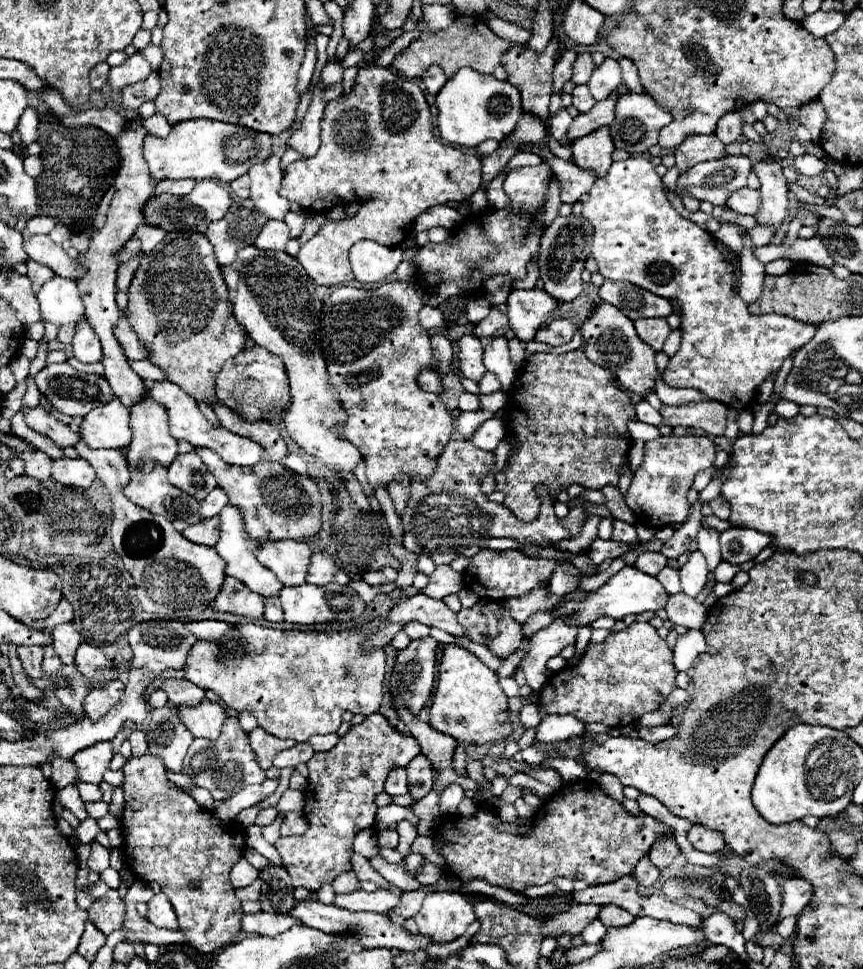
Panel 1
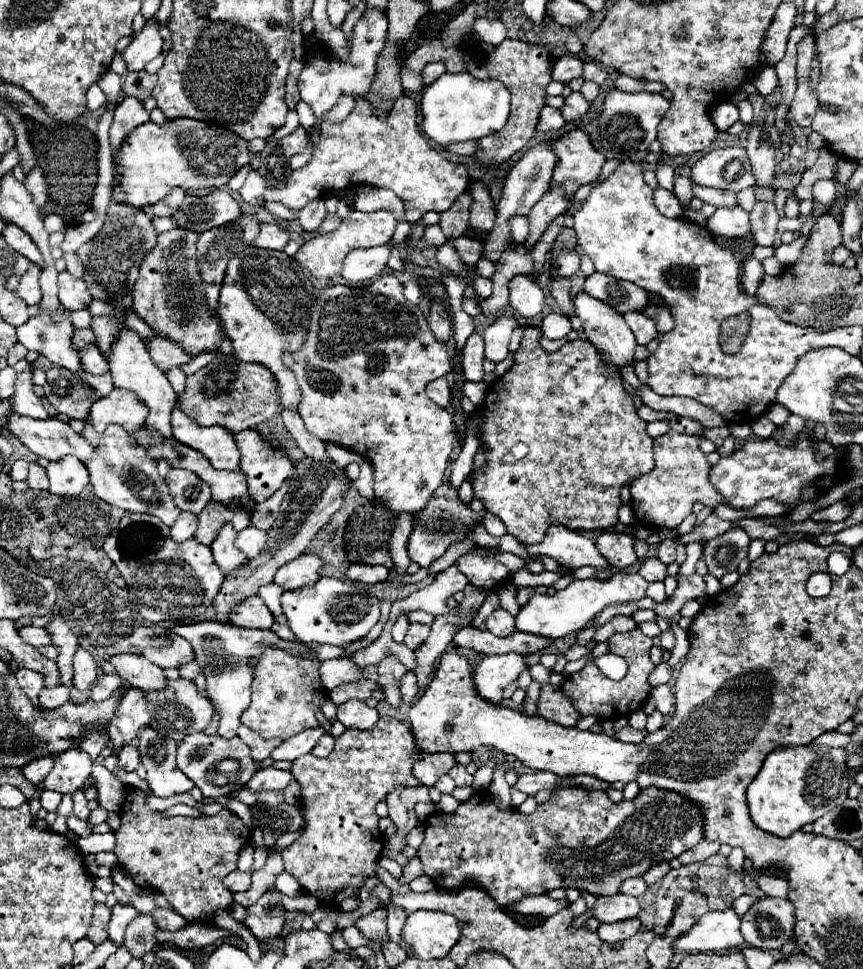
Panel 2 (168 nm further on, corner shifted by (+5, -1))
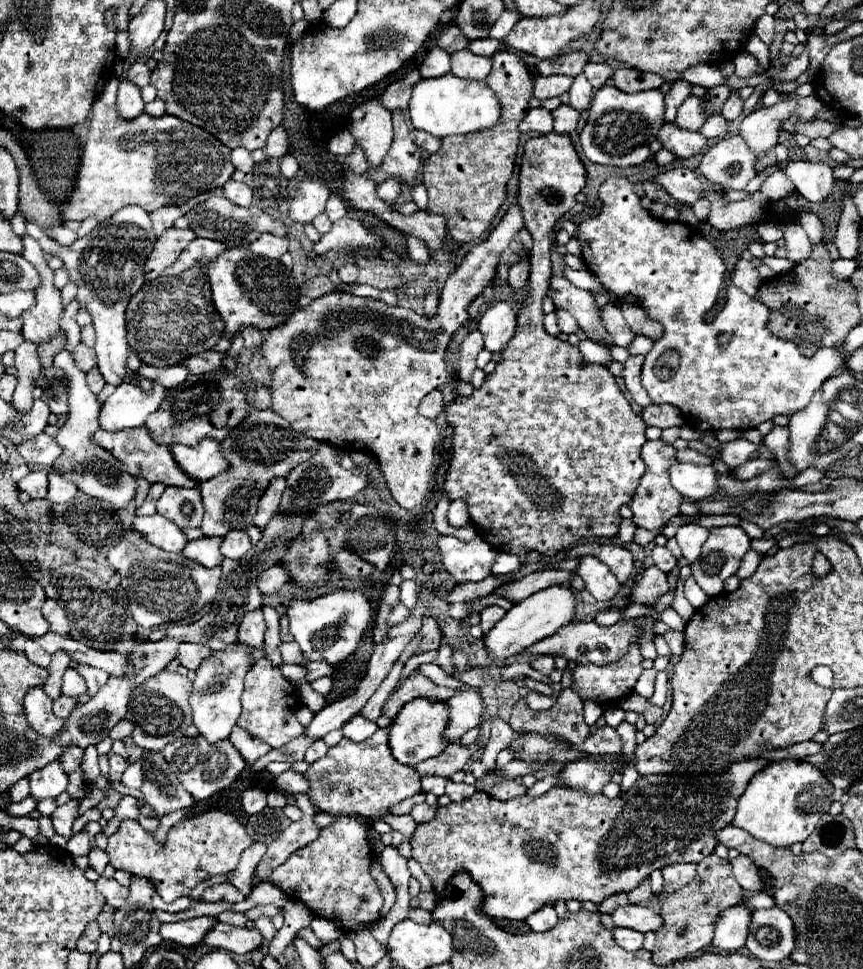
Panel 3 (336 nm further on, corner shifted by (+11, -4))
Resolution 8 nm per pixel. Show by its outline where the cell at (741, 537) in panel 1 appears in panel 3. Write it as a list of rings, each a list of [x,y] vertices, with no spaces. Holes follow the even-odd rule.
[[[716,527],[702,547],[702,555],[692,565],[692,577],[714,597],[724,591],[724,581],[736,573],[740,559],[750,549],[750,537],[742,527]]]

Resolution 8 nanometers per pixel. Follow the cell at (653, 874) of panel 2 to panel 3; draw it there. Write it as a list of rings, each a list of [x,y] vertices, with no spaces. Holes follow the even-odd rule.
[[[644,879],[636,889],[632,889],[632,891],[628,893],[628,897],[630,897],[630,903],[644,903],[644,901],[648,901],[648,899],[652,897],[650,879]]]

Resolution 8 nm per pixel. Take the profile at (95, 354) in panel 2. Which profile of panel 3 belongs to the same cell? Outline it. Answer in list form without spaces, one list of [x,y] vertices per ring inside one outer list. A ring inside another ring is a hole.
[[[94,367],[92,371],[88,371],[88,385],[92,387],[94,393],[100,393],[100,389],[104,387],[104,377],[100,375],[98,367]]]

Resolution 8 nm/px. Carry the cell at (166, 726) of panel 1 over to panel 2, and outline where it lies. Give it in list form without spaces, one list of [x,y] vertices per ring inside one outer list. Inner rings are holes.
[[[144,728],[140,734],[140,760],[146,768],[146,782],[154,796],[168,798],[172,794],[190,792],[194,782],[190,782],[176,766],[176,742]]]

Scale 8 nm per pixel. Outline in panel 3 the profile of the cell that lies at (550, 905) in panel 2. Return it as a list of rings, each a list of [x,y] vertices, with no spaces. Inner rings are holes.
[[[544,905],[540,907],[540,911],[534,911],[526,923],[532,927],[532,931],[547,931],[556,925],[559,917],[553,906]]]

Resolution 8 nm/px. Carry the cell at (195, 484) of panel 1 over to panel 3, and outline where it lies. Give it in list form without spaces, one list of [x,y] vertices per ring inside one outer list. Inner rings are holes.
[[[166,487],[162,497],[158,499],[156,511],[174,521],[180,529],[184,527],[200,527],[202,523],[202,499],[200,489],[180,489],[180,487]]]

